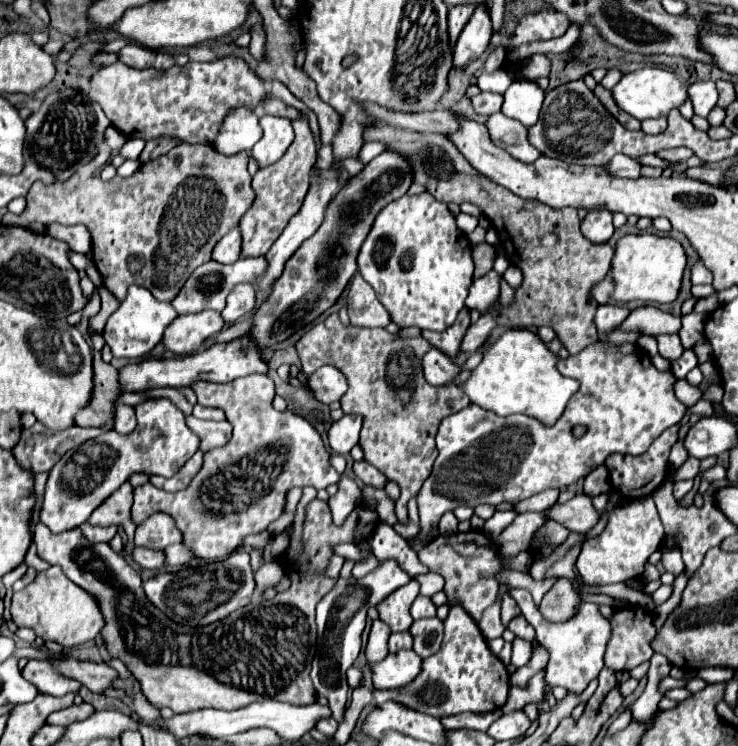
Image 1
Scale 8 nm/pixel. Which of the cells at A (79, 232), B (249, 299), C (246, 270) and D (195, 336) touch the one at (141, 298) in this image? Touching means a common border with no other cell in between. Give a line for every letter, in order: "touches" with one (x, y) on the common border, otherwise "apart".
A: apart
B: apart
C: touches (174, 309)
D: touches (167, 327)

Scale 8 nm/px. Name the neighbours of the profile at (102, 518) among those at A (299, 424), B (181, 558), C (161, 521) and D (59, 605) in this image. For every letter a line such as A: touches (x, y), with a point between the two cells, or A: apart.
A: touches (130, 509)
B: apart
C: touches (133, 536)
D: apart

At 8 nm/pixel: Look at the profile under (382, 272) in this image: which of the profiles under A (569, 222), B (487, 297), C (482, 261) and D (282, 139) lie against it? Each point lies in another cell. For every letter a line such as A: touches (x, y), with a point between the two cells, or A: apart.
A: touches (436, 199)
B: touches (468, 292)
C: touches (473, 261)
D: apart

